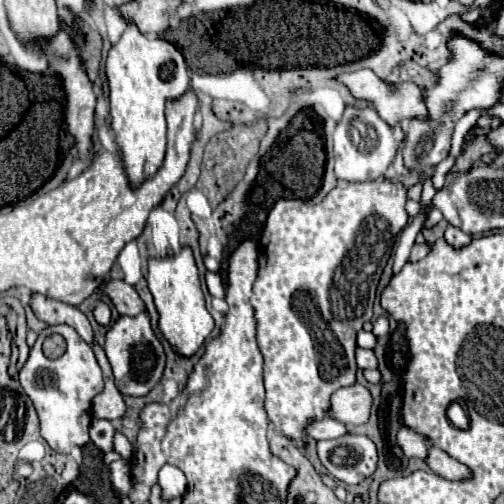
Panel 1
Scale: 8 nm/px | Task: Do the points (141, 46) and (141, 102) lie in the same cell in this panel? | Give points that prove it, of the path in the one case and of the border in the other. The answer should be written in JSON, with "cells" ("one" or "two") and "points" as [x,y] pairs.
{"cells":"one","points":[[142,84]]}

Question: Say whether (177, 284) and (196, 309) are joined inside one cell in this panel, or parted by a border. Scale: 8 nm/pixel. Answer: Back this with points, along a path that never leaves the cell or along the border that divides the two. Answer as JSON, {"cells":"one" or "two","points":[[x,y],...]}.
{"cells":"one","points":[[190,297],[193,310]]}

